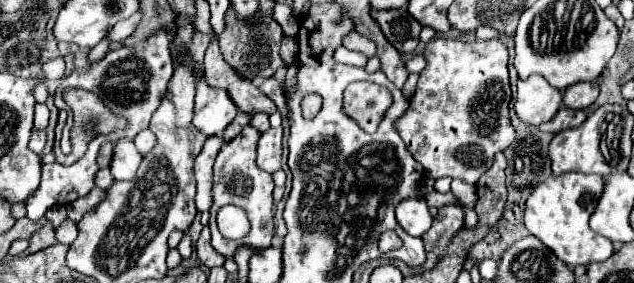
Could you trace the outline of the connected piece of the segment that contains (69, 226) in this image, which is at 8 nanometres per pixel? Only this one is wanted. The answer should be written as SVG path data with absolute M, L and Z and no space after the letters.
M69 219L55 231L55 239L65 245L71 245L75 241L75 237L77 237L77 223L73 223Z

